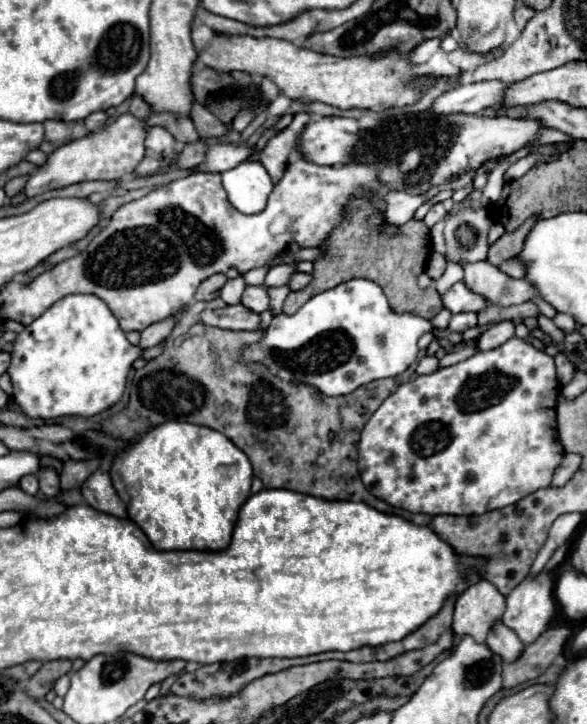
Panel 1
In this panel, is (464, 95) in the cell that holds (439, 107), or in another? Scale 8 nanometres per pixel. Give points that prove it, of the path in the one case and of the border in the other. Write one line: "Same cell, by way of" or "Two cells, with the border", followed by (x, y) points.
Same cell, by way of (451, 100)

